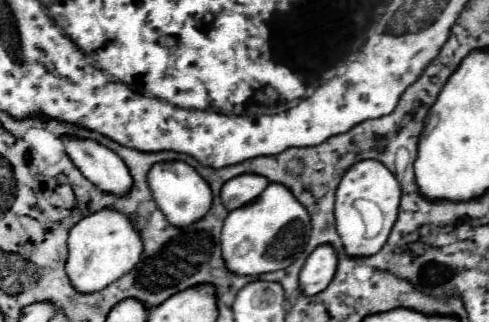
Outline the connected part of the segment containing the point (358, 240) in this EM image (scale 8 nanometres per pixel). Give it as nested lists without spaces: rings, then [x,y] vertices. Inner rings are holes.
[[[366,159],[366,161],[354,163],[344,173],[344,177],[338,185],[338,191],[336,191],[334,215],[336,215],[336,229],[342,239],[344,253],[348,257],[376,255],[384,247],[384,243],[396,223],[398,205],[400,205],[400,183],[380,161]],[[358,201],[370,201],[372,205],[356,207]]]

